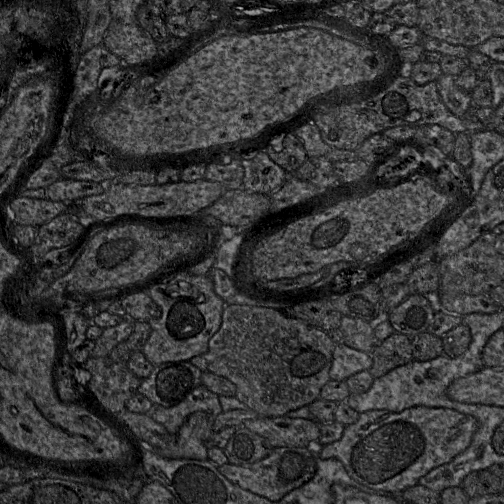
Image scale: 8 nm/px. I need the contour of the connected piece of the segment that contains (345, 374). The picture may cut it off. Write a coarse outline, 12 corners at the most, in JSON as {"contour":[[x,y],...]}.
{"contour":[[338,343],[333,380],[370,370],[371,354]]}

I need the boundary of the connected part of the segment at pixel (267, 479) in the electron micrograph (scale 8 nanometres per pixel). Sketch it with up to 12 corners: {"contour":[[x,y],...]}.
{"contour":[[276,447],[220,473],[273,502],[309,482],[315,447]]}

